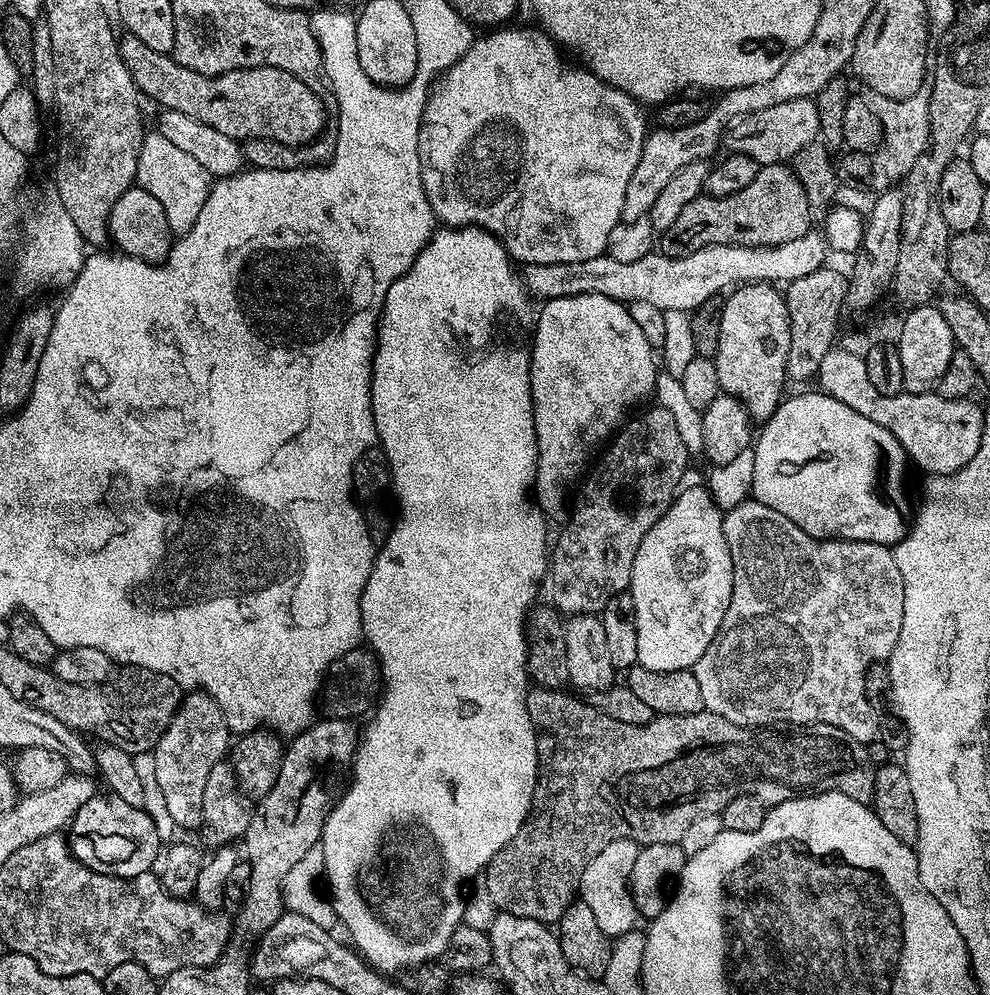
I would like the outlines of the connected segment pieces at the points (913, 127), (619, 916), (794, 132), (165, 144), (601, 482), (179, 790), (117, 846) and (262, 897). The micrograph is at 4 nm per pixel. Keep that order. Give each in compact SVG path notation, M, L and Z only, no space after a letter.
M864 88L862 95L870 110L878 114L884 130L884 139L872 156L871 187L876 190L891 188L903 181L914 162L918 162L920 155L930 147L932 131L928 126L928 92L921 90L905 100L886 98L886 94L878 94L869 88Z
M617 838L614 842L602 846L601 852L590 861L590 866L586 866L580 879L579 899L584 900L586 906L590 906L590 911L594 913L602 934L606 934L609 938L615 938L624 932L631 932L637 927L638 913L634 906L632 889L628 887L628 883L630 882L630 870L634 870L634 862L640 850L641 845L636 841Z
M798 98L790 102L778 102L778 106L752 112L749 116L741 116L728 125L722 144L725 149L728 147L729 153L746 154L763 166L791 161L792 156L802 150L802 146L817 143L819 136L819 110L815 99Z
M158 132L145 135L142 150L139 154L139 170L137 172L139 185L150 190L150 194L161 202L166 213L166 220L175 235L181 236L198 222L198 210L205 205L212 185L211 177L204 166L179 149L174 142L162 138Z
M663 406L655 407L642 413L637 420L629 419L615 433L614 439L607 445L608 453L600 460L600 469L583 481L570 515L559 529L560 537L557 540L555 537L550 552L550 604L565 617L599 614L604 611L606 602L614 598L614 594L629 591L634 554L638 554L642 538L646 538L646 534L650 534L650 526L654 526L654 522L666 514L685 483L690 468L688 447L682 442L682 434L678 434L678 422L674 422L674 414L670 414Z
M192 690L180 701L180 709L174 714L170 726L158 738L156 747L152 749L154 758L154 775L158 778L158 787L166 801L166 810L170 810L170 818L177 829L192 828L199 829L204 823L202 818L202 793L206 790L206 778L210 778L210 770L214 770L216 764L221 763L230 752L230 729L218 702L209 692L203 690Z
M98 794L80 807L72 817L66 839L78 862L98 874L123 880L153 871L152 863L155 860L157 863L162 856L162 841L150 813L111 794Z
M323 718L324 720L317 719L311 724L305 732L300 732L299 735L291 737L287 741L286 747L283 749L280 758L280 769L278 770L278 778L274 782L274 786L269 790L265 796L259 797L255 801L254 807L251 809L252 817L248 823L248 829L244 831L242 837L242 848L246 853L246 862L250 866L250 878L248 883L242 892L242 905L244 909L240 912L240 928L248 936L256 936L259 934L266 934L269 929L274 926L274 922L278 922L278 918L284 915L286 911L286 901L284 899L284 883L286 882L286 874L290 874L290 870L294 870L294 865L298 862L302 862L302 858L306 858L306 854L311 848L317 847L320 842L320 835L324 829L324 819L328 816L328 810L330 807L330 799L328 800L328 784L324 779L327 776L332 776L335 772L340 772L349 767L352 762L353 756L356 754L356 746L358 743L358 728L355 728L355 723L352 720L337 720L335 718Z

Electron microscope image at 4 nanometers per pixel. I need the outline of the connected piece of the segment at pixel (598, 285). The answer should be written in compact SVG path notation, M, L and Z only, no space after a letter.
M810 230L802 238L780 244L779 247L747 248L737 244L719 244L689 256L653 254L638 258L638 262L618 262L605 254L586 262L529 264L523 269L522 279L528 295L540 302L597 292L625 305L651 302L664 312L680 310L691 313L709 303L715 292L724 294L742 284L806 278L806 274L814 274L814 270L825 267L824 255L829 255L829 252L824 232Z

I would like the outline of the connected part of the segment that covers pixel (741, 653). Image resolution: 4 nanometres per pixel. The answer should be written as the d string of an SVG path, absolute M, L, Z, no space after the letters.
M749 498L743 500L738 506L727 509L723 513L724 533L726 534L726 546L730 546L730 558L732 559L732 569L734 570L734 590L730 594L730 606L726 606L726 618L722 618L722 626L718 626L718 634L714 634L714 638L710 642L710 646L706 650L706 654L702 654L702 658L698 658L695 666L695 674L698 678L698 686L702 689L702 702L705 709L714 714L718 714L722 718L726 718L730 722L734 722L743 728L767 728L769 726L807 726L809 724L823 724L825 729L835 730L845 736L854 738L862 745L870 743L878 736L880 732L881 717L877 716L876 711L870 706L870 702L866 698L866 674L868 667L872 664L887 662L891 656L894 646L898 646L898 634L902 634L902 610L904 609L904 587L902 586L902 573L898 571L898 562L894 558L892 548L887 544L875 544L874 542L862 542L861 540L838 540L835 538L820 539L810 534L806 534L806 530L802 530L798 526L794 526L794 522L790 522L790 518L782 518L782 514L778 514L778 510L770 510L770 506L766 506L760 500Z

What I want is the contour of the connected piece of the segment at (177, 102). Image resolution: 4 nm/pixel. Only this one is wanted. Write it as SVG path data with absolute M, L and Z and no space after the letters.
M125 35L119 41L120 57L130 70L137 88L145 97L148 96L161 109L169 112L190 114L190 118L198 118L206 122L206 126L214 126L226 138L234 138L241 142L247 140L277 140L280 144L308 144L324 128L324 104L320 96L311 88L308 80L300 80L286 70L278 70L270 66L261 68L243 68L237 72L227 72L217 76L198 74L198 70L190 70L176 63L171 55L150 50L138 38Z

